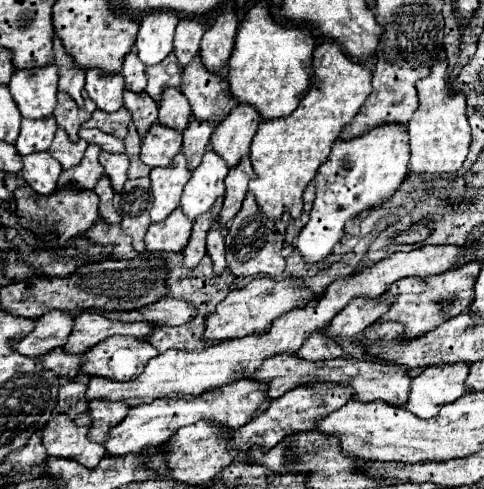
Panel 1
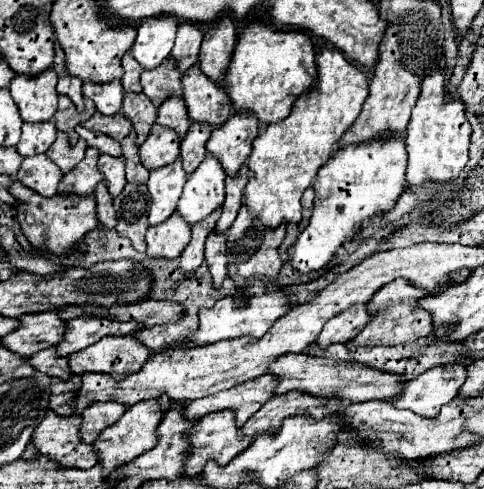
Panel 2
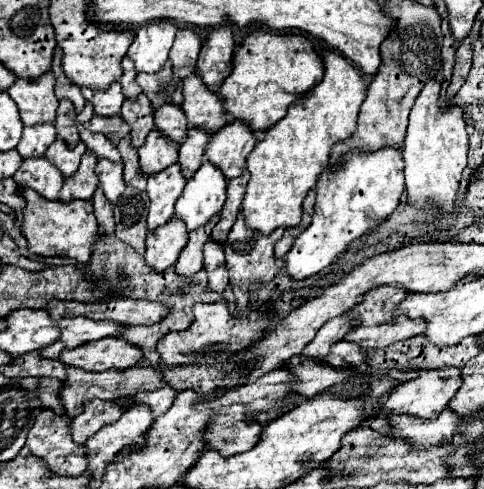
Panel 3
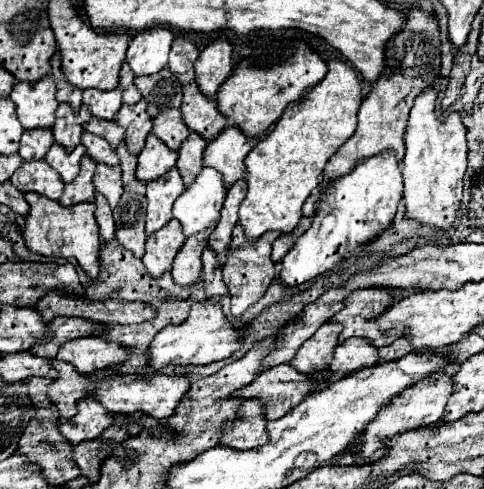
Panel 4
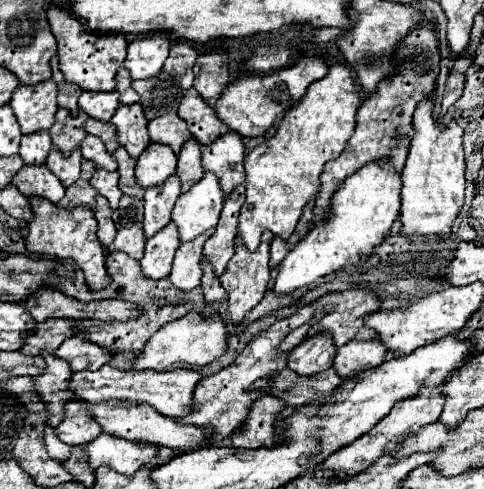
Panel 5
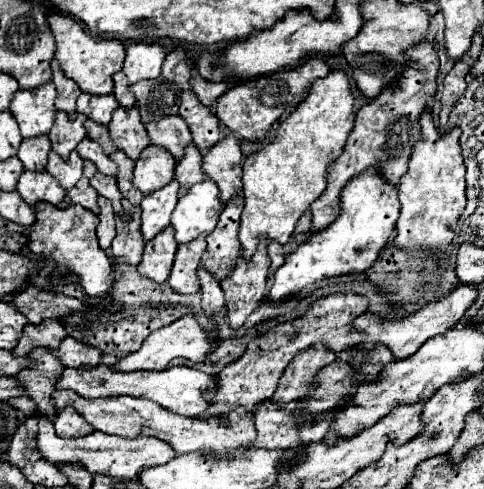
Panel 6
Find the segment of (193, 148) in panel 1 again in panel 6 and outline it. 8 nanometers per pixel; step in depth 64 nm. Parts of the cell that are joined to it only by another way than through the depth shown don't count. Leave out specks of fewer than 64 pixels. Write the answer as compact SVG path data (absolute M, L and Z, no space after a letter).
M188 144L184 150L184 156L176 164L176 180L180 182L178 196L182 198L196 182L204 180L202 172L202 154L194 144Z

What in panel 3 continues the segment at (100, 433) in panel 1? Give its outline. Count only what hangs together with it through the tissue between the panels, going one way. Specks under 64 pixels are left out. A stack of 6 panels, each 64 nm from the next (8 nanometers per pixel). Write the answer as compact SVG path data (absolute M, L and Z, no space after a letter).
M92 400L92 404L86 404L84 412L78 414L70 428L72 436L76 438L78 444L84 444L90 436L94 436L100 428L116 422L122 416L122 406L116 402L104 402L104 400Z

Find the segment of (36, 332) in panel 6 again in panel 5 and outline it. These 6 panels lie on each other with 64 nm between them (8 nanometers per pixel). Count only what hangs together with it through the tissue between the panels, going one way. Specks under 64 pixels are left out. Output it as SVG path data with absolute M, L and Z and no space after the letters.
M48 318L44 324L38 324L38 332L30 334L22 352L30 356L40 356L42 352L54 354L56 348L66 340L72 338L74 322L66 318Z

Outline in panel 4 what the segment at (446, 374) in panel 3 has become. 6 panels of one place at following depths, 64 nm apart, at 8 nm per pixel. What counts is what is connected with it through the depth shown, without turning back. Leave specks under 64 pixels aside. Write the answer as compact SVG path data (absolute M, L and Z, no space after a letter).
M444 370L434 372L432 376L426 376L424 380L418 380L416 384L404 388L404 392L396 394L388 402L388 406L372 420L372 424L368 424L368 430L364 432L364 452L360 452L360 456L342 456L340 464L352 466L352 464L364 464L364 462L368 464L368 460L378 460L384 454L384 444L382 444L384 438L402 434L406 430L414 430L418 426L428 426L440 420L444 416L444 408L452 392L454 392L454 380Z

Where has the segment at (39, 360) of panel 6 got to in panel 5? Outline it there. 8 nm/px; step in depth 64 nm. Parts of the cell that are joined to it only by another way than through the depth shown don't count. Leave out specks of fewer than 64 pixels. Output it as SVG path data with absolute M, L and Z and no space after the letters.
M42 354L48 372L44 376L36 376L36 390L40 398L46 402L50 416L50 424L56 428L64 420L64 406L66 402L74 400L74 392L70 390L70 380L72 380L72 370L66 360L60 360L52 354Z

